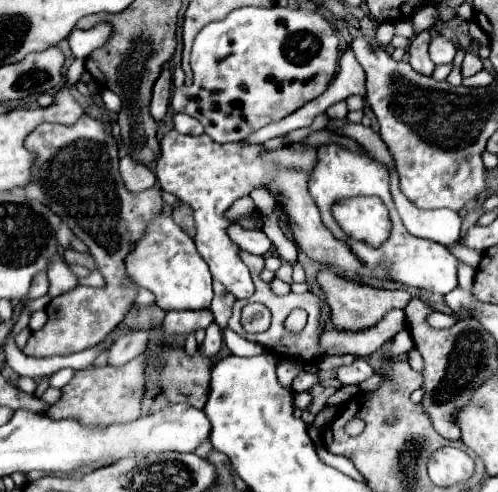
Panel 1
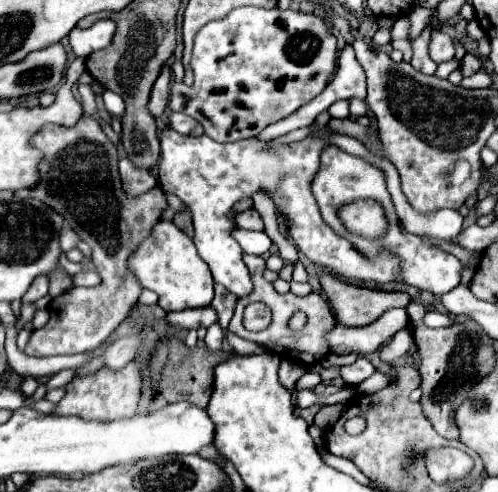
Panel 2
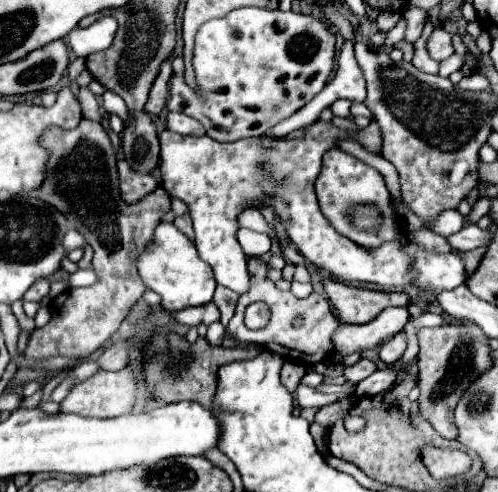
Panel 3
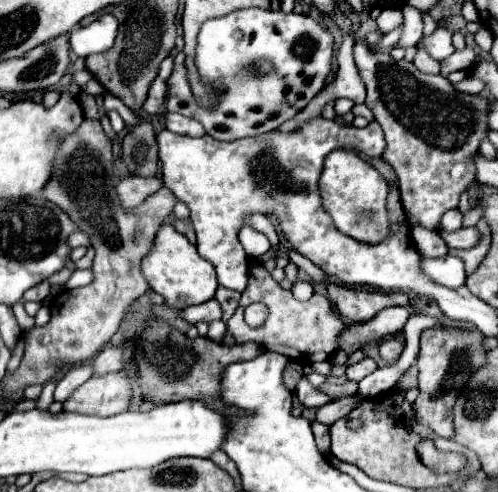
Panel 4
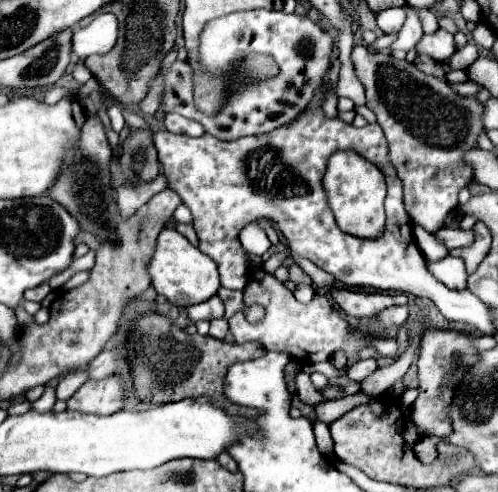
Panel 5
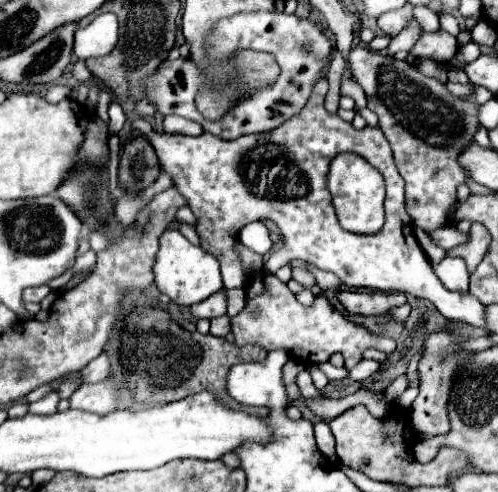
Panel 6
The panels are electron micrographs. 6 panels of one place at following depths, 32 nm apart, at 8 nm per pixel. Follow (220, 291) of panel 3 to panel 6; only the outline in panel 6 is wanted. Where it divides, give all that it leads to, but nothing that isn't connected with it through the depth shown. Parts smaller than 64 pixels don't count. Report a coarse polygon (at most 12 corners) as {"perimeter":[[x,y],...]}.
{"perimeter":[[226,290],[228,316],[236,316],[246,306],[246,292]]}

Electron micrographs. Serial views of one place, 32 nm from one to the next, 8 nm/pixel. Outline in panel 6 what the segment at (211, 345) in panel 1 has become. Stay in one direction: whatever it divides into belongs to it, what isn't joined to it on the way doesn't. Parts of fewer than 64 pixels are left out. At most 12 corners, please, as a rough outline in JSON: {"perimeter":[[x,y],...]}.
{"perimeter":[[212,318],[210,334],[226,336],[230,332],[230,318]]}

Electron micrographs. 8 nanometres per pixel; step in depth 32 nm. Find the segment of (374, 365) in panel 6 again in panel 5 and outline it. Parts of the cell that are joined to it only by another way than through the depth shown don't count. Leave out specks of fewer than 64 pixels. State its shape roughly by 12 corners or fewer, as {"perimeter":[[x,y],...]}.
{"perimeter":[[360,360],[348,368],[348,378],[362,382],[378,368],[376,360]]}

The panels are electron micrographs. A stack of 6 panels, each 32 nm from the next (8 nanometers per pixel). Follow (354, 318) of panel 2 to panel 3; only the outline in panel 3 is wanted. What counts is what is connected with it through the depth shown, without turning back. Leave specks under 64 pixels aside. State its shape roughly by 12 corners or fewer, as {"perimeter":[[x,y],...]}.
{"perimeter":[[324,280],[346,324],[366,324],[388,306],[408,306],[404,292],[356,290]]}

